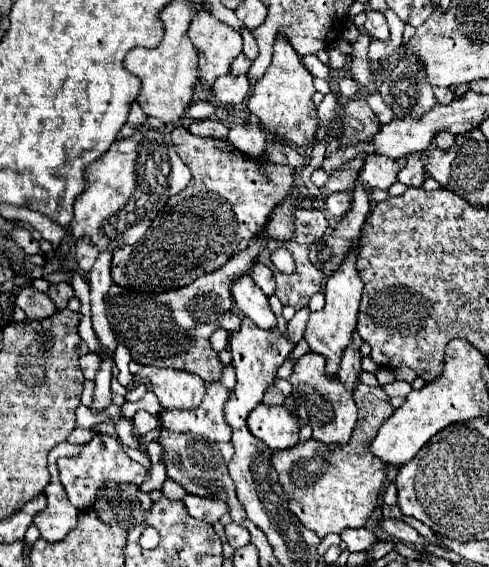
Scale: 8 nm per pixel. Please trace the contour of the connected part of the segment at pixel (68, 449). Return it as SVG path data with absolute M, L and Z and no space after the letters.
M61 443L49 453L50 481L45 489L47 507L39 511L33 519L33 523L39 527L41 537L47 541L61 541L75 525L77 525L77 507L73 507L67 499L67 493L57 479L57 460L61 457L73 457L79 454L81 445L69 445Z

